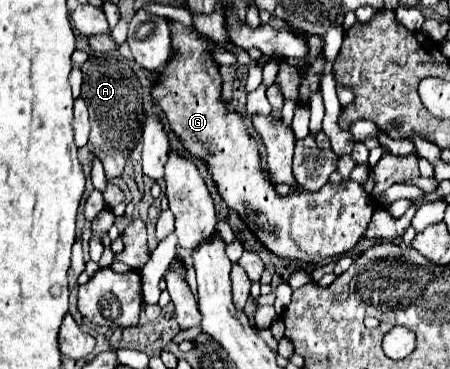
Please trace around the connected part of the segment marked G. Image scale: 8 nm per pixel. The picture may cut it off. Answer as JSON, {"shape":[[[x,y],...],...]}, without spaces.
{"shape":[[[169,19],[169,23],[171,23],[171,37],[175,43],[175,51],[179,51],[179,55],[175,55],[175,59],[171,59],[171,63],[167,63],[167,67],[161,71],[157,83],[151,87],[151,97],[153,97],[153,103],[159,105],[161,111],[165,113],[169,129],[183,141],[185,151],[191,157],[207,163],[223,203],[241,217],[241,221],[249,227],[249,231],[259,239],[259,243],[267,251],[281,257],[283,261],[317,265],[329,257],[349,253],[355,247],[355,243],[363,237],[373,215],[373,203],[371,199],[367,199],[367,193],[363,191],[363,187],[347,179],[341,185],[327,183],[317,193],[309,193],[301,189],[301,191],[291,191],[287,197],[277,195],[275,185],[263,173],[261,153],[259,153],[255,137],[247,131],[243,117],[235,113],[235,109],[231,109],[221,99],[223,79],[219,75],[219,65],[211,53],[211,39],[199,33],[197,29],[187,29],[185,25],[173,19]]]}

